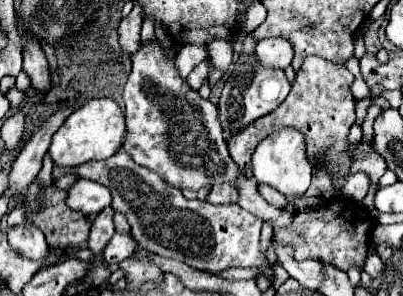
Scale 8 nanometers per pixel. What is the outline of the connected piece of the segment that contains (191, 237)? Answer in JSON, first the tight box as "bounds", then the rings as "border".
{"bounds":[77,148,271,274],"border":[[[123,148],[103,162],[77,166],[77,174],[109,188],[115,212],[125,214],[131,224],[131,236],[139,248],[213,274],[227,268],[271,268],[259,246],[263,220],[237,204],[215,206],[205,200],[187,200],[179,188],[169,188],[161,176],[135,164]]]}

